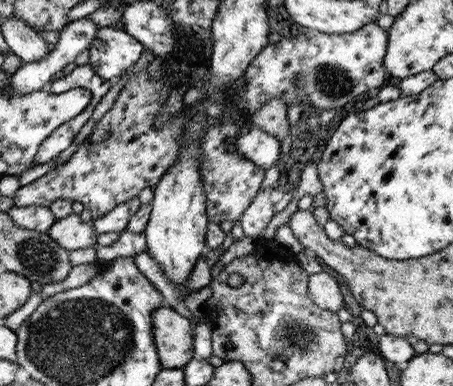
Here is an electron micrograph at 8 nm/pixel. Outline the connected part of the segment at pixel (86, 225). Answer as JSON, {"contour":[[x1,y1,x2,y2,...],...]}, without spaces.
{"contour":[[71,213,61,220,55,220,47,234,66,251,91,247,97,242,93,220,84,222,80,215]]}

